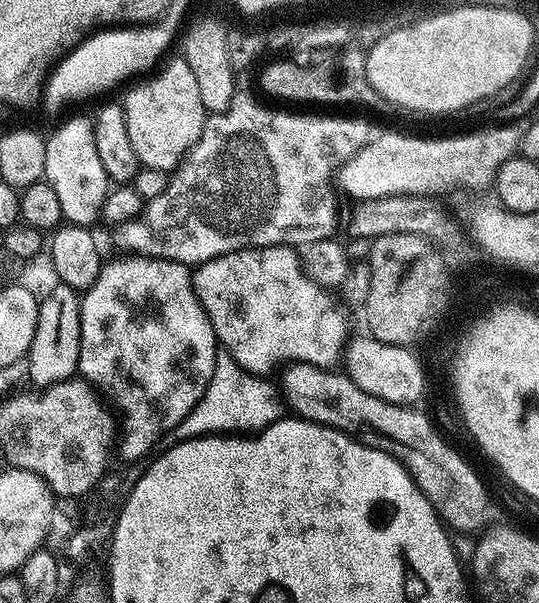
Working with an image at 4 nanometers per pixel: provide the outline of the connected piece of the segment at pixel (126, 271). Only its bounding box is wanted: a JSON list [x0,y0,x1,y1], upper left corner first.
[78,255,217,463]

